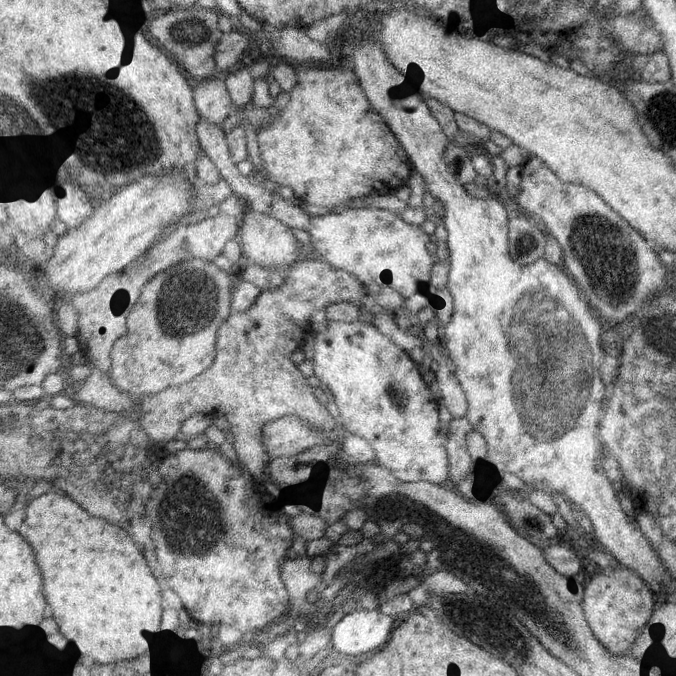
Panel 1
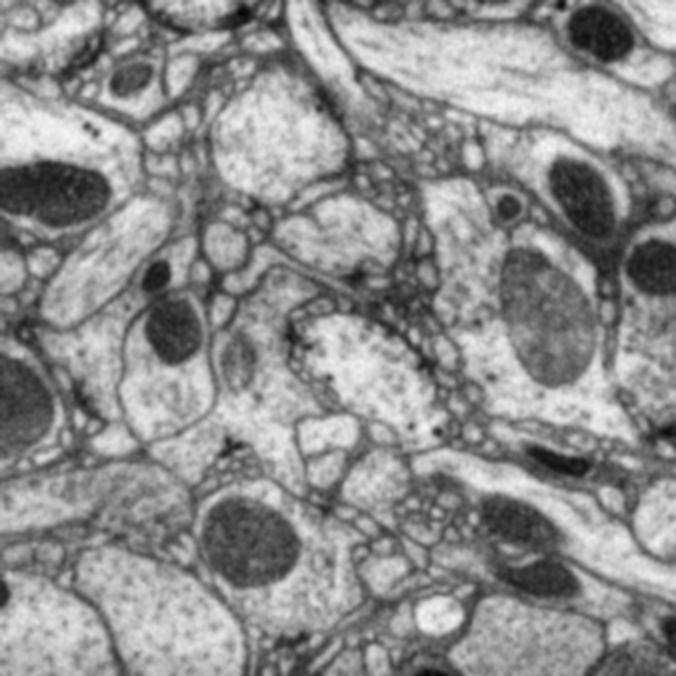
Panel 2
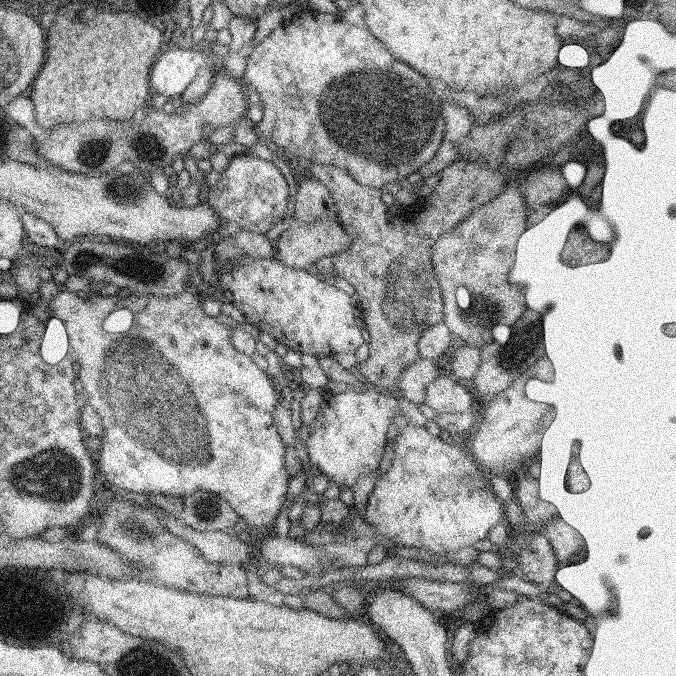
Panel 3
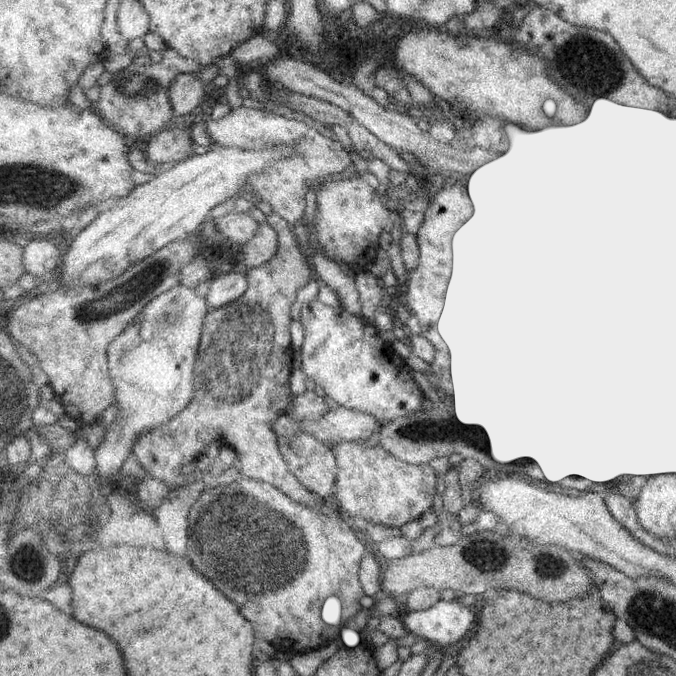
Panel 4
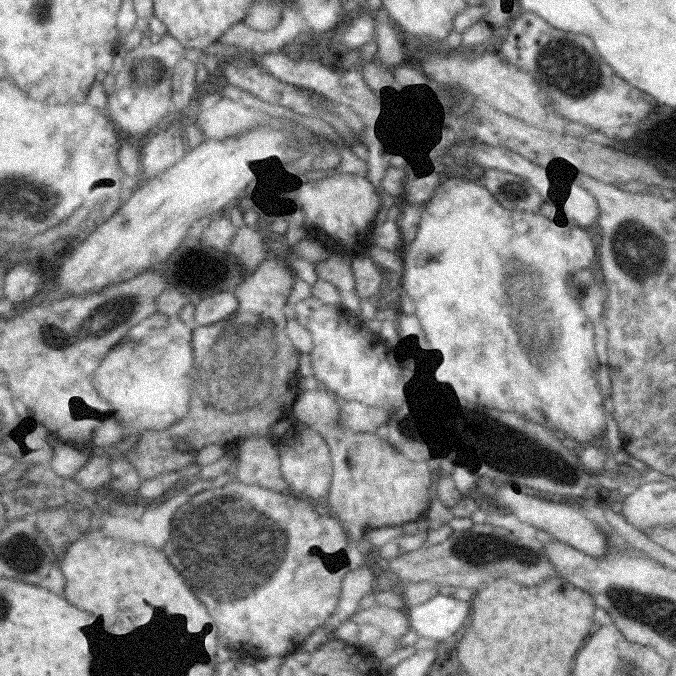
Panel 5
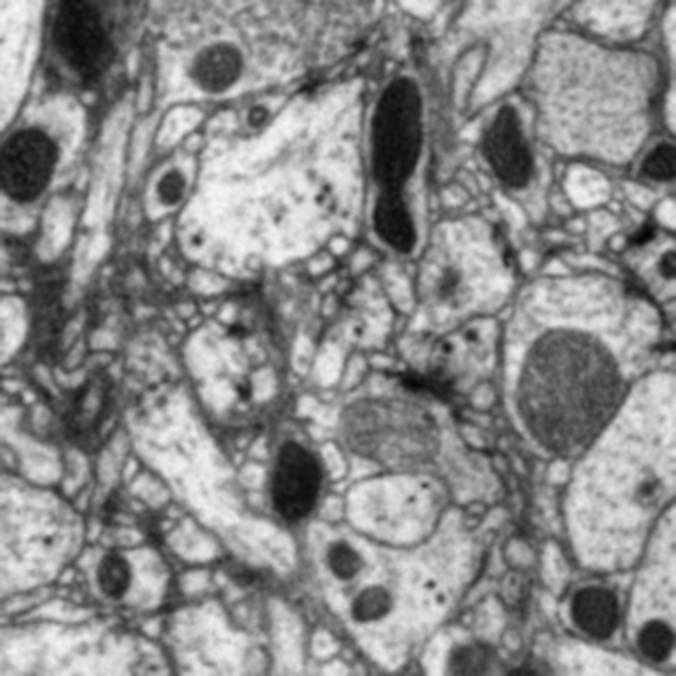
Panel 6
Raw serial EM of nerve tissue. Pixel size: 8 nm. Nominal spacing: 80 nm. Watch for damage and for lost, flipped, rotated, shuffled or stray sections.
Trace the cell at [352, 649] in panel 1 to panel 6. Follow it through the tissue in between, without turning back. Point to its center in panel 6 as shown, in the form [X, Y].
[588, 186]

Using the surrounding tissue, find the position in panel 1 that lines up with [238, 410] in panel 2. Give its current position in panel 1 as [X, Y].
[221, 382]

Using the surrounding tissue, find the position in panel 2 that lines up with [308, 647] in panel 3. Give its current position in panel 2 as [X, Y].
[409, 56]

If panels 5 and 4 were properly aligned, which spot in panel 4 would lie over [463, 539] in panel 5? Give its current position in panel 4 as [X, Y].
[465, 540]

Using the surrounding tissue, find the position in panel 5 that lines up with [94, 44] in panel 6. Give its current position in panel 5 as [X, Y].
[671, 151]

